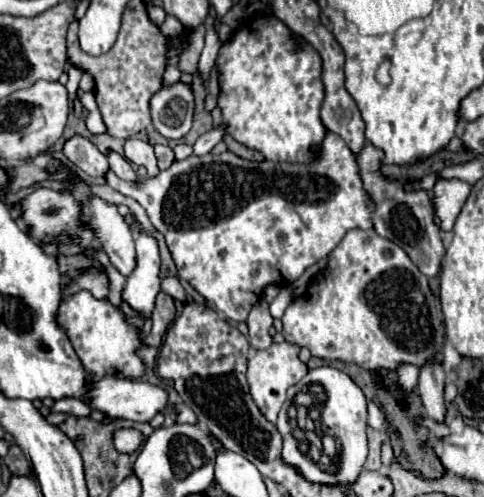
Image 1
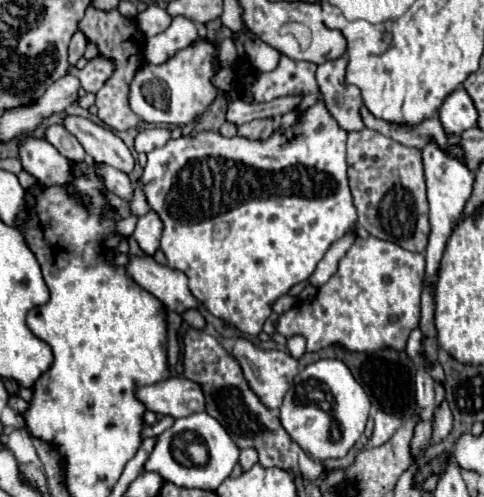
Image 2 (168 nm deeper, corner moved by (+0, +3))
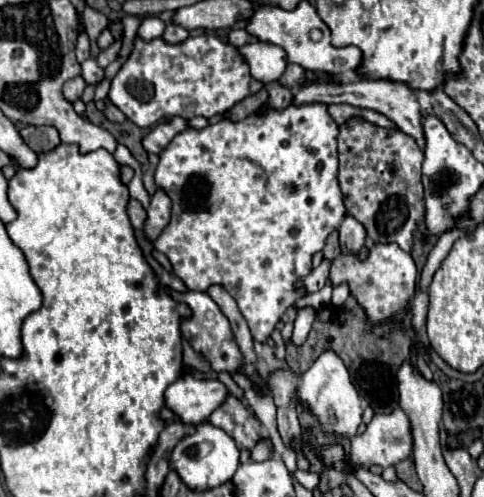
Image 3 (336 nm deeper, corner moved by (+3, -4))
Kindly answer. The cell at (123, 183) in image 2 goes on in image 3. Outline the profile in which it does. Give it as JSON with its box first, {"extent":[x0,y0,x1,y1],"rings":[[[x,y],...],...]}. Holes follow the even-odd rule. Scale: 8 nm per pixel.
{"extent":[127,199,145,229],"rings":[[[129,199],[127,201],[127,215],[129,215],[129,221],[135,229],[141,229],[143,225],[143,219],[145,219],[145,211],[141,207],[141,203],[137,199]]]}

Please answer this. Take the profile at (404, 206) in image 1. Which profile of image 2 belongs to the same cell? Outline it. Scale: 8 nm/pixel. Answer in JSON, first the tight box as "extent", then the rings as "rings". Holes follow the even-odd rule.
{"extent":[346,128,430,252],"rings":[[[362,128],[360,132],[348,132],[346,164],[358,224],[374,238],[400,244],[410,252],[424,252],[430,222],[420,150],[404,146],[376,130]]]}

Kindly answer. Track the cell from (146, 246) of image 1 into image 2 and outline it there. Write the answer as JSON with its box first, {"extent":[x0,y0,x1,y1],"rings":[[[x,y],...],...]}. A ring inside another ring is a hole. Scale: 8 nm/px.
{"extent":[134,210,162,256],"rings":[[[150,210],[146,216],[142,216],[138,220],[134,238],[140,244],[140,248],[144,250],[144,254],[152,256],[160,246],[160,236],[162,236],[162,220],[154,210]]]}

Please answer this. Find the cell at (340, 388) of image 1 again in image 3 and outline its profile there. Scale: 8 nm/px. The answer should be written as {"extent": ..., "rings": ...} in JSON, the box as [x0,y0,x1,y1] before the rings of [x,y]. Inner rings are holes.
{"extent":[293,351,369,439],"rings":[[[325,351],[317,359],[317,363],[313,363],[309,367],[309,371],[305,371],[301,375],[293,401],[295,403],[301,401],[319,419],[319,425],[327,435],[339,433],[347,439],[353,439],[353,435],[357,433],[357,429],[362,423],[364,409],[369,405],[367,401],[361,401],[357,389],[353,387],[353,383],[349,379],[347,367],[341,363],[341,359],[333,351]]]}

